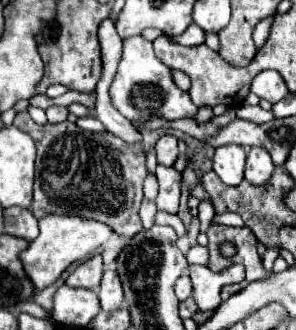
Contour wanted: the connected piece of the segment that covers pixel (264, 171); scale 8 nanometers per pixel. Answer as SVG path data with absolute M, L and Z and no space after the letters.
M249 147L247 151L247 165L245 165L245 179L253 185L267 183L275 165L269 153L263 147Z

